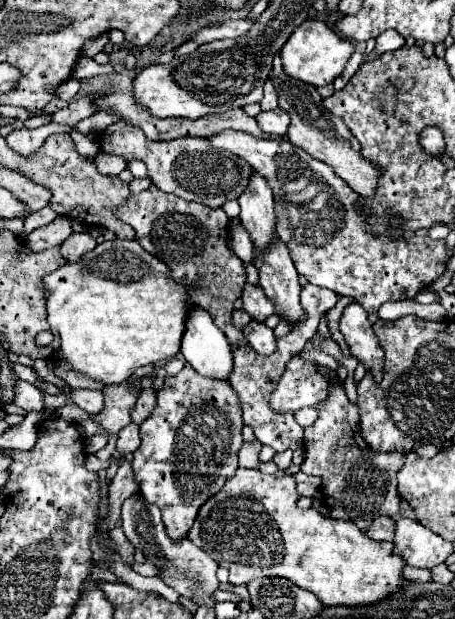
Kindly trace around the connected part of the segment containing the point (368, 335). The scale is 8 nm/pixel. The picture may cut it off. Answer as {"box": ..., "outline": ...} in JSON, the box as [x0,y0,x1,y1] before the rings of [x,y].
{"box":[339,303,383,385],"outline":[[[351,303],[341,317],[339,331],[345,337],[345,343],[359,363],[365,365],[365,371],[379,385],[383,379],[383,349],[379,345],[377,335],[367,319],[367,313],[359,307],[359,303]]]}

